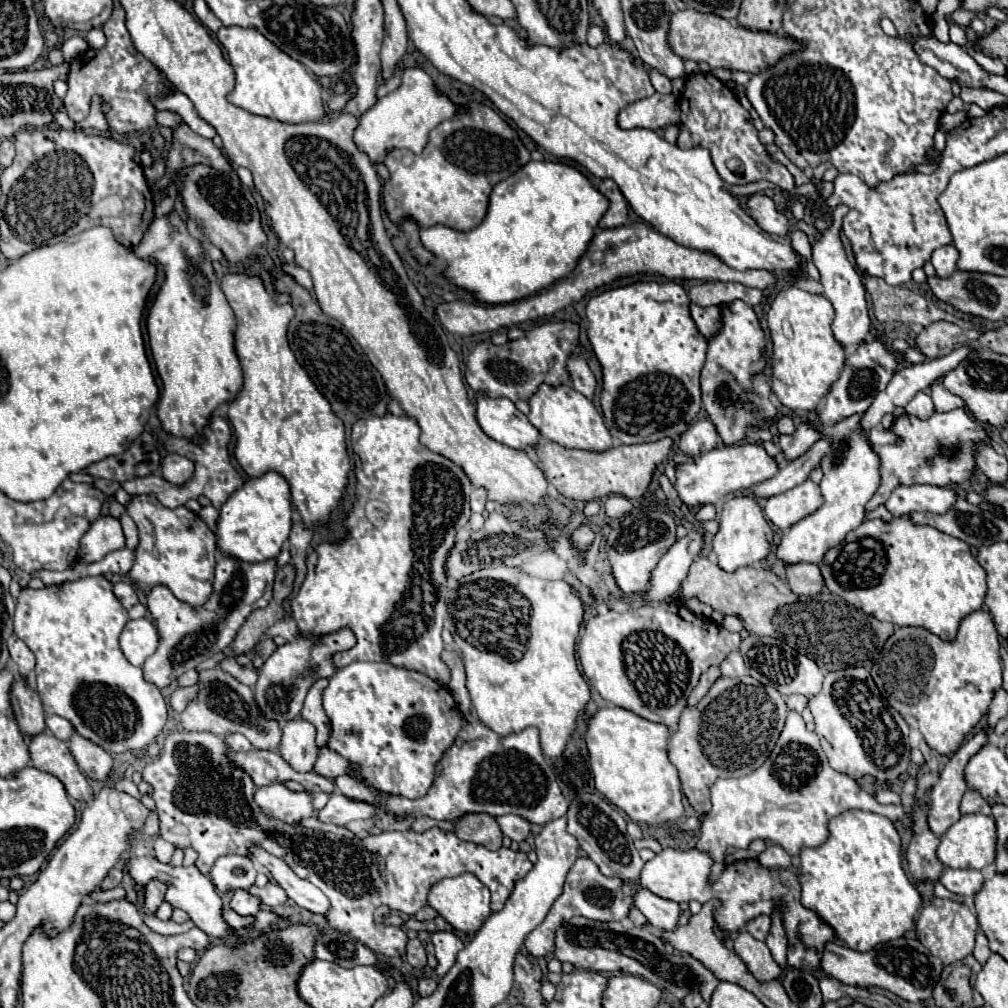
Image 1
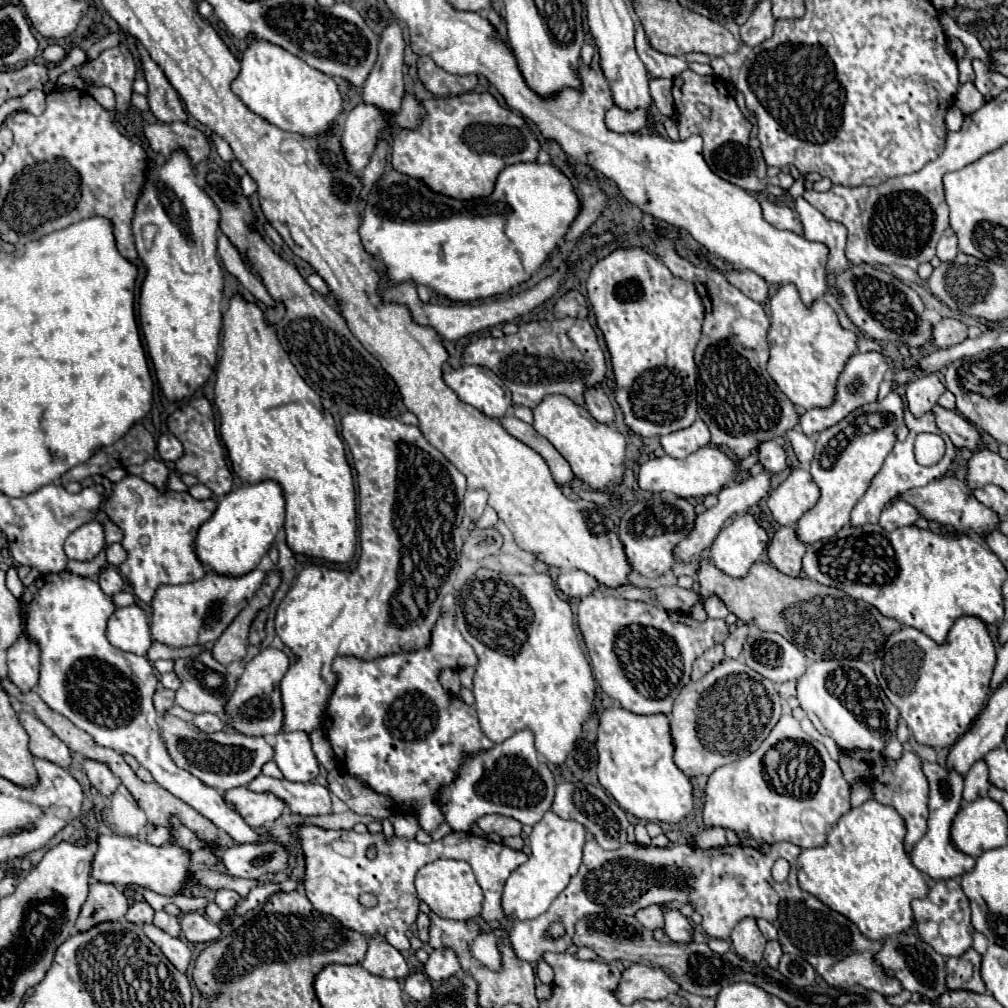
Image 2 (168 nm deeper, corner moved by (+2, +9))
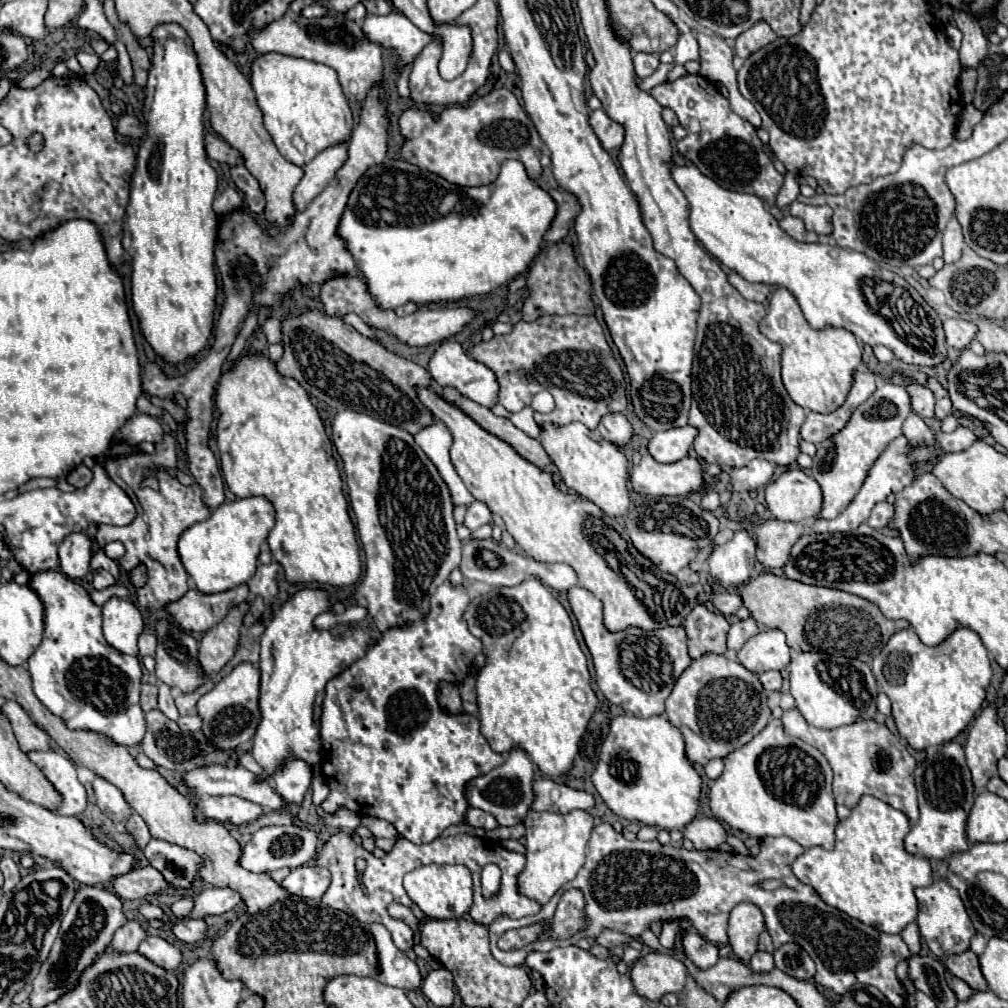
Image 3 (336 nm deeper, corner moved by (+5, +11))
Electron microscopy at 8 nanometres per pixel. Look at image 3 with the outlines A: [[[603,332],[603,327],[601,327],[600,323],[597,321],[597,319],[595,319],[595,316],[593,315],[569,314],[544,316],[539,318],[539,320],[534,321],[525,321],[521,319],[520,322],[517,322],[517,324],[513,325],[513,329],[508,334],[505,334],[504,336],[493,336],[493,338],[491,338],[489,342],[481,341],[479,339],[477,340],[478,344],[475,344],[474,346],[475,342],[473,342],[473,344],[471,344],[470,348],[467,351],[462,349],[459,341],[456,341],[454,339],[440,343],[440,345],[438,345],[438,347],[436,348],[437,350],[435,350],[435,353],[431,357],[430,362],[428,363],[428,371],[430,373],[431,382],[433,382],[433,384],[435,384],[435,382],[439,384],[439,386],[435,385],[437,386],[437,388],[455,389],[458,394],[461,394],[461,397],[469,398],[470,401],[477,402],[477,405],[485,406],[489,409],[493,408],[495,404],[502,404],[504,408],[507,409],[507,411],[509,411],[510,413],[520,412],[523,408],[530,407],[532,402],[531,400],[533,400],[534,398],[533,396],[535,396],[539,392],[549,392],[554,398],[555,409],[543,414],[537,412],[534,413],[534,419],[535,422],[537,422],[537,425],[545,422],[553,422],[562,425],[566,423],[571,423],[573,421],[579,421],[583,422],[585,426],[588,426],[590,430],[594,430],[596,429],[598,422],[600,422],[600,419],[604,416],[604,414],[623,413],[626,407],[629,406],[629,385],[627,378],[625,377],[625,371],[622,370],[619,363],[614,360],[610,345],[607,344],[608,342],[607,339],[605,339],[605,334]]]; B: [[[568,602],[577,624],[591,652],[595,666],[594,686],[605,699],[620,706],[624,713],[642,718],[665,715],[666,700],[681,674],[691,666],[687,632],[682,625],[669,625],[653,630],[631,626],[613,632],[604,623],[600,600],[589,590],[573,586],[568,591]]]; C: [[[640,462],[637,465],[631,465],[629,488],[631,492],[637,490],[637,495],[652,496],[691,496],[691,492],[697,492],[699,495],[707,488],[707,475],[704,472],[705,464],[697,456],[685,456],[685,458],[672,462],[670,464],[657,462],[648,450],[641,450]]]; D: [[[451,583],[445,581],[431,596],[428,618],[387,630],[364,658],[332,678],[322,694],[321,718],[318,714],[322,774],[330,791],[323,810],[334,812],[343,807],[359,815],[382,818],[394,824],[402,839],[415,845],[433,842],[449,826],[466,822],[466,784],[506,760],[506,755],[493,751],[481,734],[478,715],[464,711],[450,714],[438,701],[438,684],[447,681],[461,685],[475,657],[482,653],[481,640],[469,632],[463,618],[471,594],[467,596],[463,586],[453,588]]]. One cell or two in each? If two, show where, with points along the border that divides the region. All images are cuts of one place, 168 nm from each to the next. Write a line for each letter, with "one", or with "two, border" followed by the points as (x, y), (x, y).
A: two, border (467, 351), (469, 356), (484, 363), (495, 374), (499, 387), (498, 402)
B: one
C: one
D: one

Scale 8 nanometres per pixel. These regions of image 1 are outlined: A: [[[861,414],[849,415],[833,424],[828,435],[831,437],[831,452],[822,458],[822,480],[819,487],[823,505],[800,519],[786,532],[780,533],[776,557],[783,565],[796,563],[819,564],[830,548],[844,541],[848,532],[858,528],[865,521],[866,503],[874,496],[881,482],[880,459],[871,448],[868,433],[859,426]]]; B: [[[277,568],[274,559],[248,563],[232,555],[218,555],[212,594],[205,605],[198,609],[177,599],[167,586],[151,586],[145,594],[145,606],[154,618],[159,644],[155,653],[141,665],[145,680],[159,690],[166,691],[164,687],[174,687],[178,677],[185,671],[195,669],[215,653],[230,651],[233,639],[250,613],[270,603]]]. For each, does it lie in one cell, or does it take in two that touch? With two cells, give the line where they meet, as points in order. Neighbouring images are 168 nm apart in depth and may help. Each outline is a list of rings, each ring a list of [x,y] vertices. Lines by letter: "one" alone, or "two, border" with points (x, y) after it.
A: one
B: one

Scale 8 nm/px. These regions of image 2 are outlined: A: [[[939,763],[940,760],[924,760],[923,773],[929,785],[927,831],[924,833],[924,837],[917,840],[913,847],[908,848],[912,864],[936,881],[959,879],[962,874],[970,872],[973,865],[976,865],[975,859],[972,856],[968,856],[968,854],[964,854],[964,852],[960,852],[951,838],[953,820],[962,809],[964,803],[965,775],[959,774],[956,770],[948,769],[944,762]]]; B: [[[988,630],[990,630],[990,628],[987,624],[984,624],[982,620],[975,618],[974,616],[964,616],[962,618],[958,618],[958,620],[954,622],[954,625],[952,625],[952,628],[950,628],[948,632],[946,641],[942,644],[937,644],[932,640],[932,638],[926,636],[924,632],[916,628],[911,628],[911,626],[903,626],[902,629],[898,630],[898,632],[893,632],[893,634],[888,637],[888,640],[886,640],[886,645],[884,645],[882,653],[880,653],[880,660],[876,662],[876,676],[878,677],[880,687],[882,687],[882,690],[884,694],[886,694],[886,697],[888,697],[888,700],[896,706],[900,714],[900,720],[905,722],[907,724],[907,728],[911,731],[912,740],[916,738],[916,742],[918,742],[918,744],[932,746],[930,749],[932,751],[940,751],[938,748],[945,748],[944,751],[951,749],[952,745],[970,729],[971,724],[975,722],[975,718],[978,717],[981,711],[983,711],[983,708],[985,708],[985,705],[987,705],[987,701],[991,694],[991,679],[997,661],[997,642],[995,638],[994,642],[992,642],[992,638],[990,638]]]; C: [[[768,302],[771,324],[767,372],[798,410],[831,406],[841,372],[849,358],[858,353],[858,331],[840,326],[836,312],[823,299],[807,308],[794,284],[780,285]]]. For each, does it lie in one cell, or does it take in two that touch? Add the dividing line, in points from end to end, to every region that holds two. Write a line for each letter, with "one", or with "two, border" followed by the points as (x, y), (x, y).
A: one
B: one
C: one

